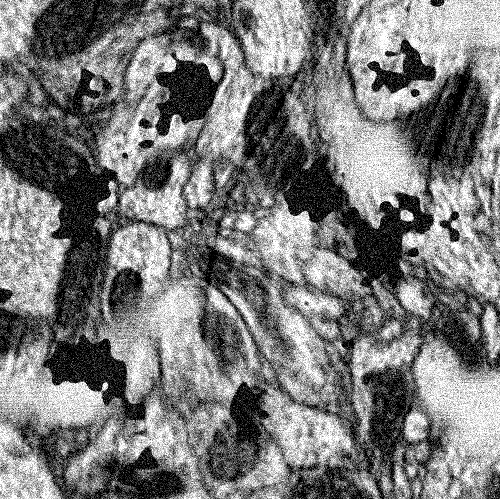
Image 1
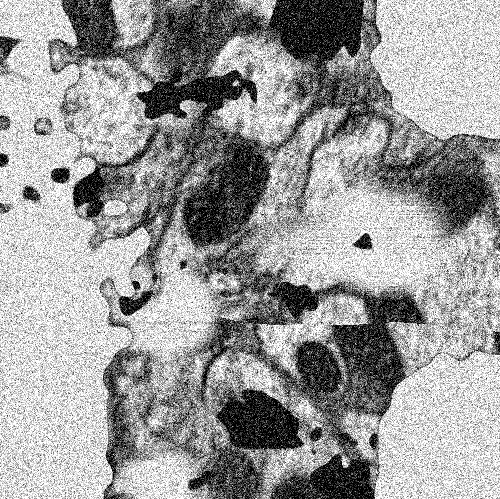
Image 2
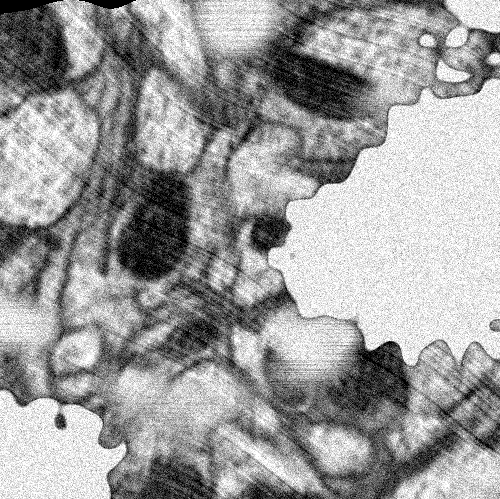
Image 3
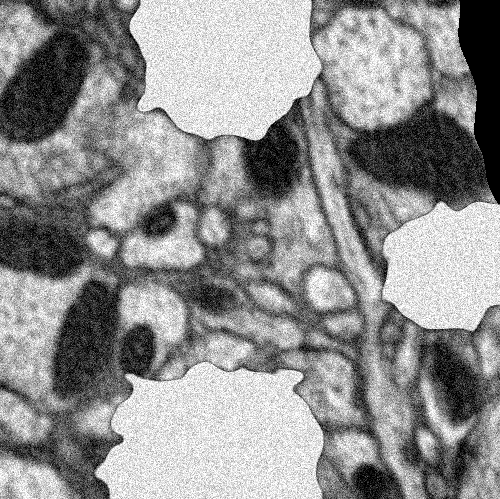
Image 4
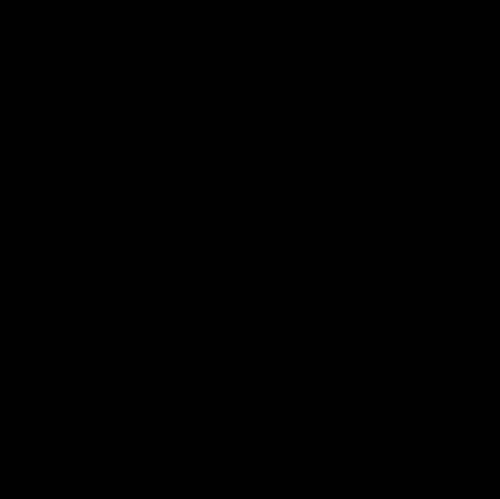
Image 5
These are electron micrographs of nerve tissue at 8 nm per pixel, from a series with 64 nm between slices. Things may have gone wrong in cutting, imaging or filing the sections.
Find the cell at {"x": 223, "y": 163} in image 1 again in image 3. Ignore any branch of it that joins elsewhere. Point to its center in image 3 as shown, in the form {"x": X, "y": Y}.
{"x": 195, "y": 268}

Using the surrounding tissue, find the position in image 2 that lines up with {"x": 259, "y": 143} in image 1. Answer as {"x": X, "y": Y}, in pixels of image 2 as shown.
{"x": 238, "y": 206}

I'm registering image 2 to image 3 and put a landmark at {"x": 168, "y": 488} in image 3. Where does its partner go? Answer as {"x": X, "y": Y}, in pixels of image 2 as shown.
{"x": 225, "y": 473}

